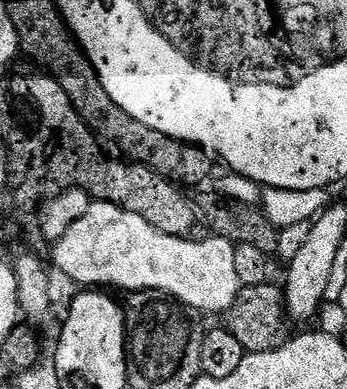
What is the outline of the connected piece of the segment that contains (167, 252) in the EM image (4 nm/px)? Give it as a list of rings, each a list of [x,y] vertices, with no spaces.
[[[96,201],[90,202],[87,213],[83,213],[83,217],[79,217],[79,221],[75,221],[75,225],[63,235],[61,240],[52,248],[53,263],[52,266],[62,271],[69,279],[74,279],[77,283],[82,283],[80,286],[85,289],[113,289],[109,287],[122,287],[125,293],[135,291],[166,291],[168,295],[184,303],[186,307],[194,312],[202,313],[201,311],[221,311],[228,312],[229,308],[237,300],[237,293],[241,290],[241,282],[239,281],[239,273],[235,269],[235,246],[228,243],[225,239],[216,237],[206,237],[203,239],[180,239],[179,237],[171,237],[167,233],[159,233],[159,229],[155,229],[151,225],[147,225],[147,221],[143,221],[143,217],[139,217],[135,213],[127,213],[123,209],[119,209],[110,203],[99,203]]]

